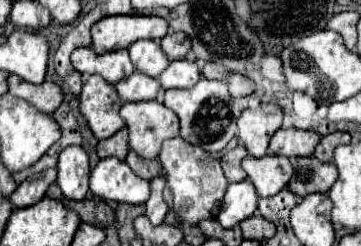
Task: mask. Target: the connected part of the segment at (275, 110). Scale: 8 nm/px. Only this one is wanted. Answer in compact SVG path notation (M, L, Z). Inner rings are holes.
M266 103L256 109L244 109L238 117L238 139L246 145L248 153L254 157L264 157L268 153L268 143L272 135L282 127L282 107L276 103Z

